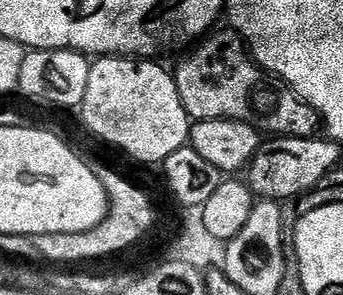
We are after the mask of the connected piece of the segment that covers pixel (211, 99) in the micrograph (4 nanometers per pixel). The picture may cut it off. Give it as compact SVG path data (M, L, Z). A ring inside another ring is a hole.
M234 30L210 33L211 45L200 43L190 49L191 56L195 60L187 60L183 64L183 72L174 73L177 82L177 90L183 99L185 110L191 115L192 121L197 120L228 120L229 122L241 122L253 126L261 134L267 134L275 138L284 136L296 136L297 138L318 137L321 132L321 121L317 110L309 106L294 90L280 82L271 73L266 72L255 63L255 57L251 55L242 36Z

